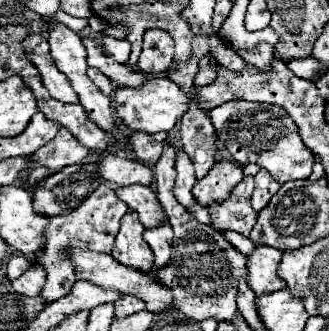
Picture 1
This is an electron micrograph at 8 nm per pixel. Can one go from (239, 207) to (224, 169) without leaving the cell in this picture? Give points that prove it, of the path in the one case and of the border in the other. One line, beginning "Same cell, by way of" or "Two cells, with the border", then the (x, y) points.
Two cells, with the border (207, 207), (210, 206), (210, 203), (227, 199), (231, 195), (232, 189), (240, 183), (245, 175)

